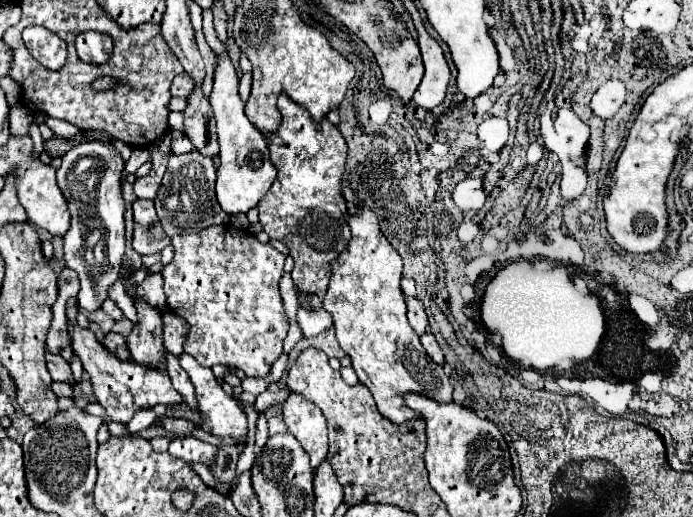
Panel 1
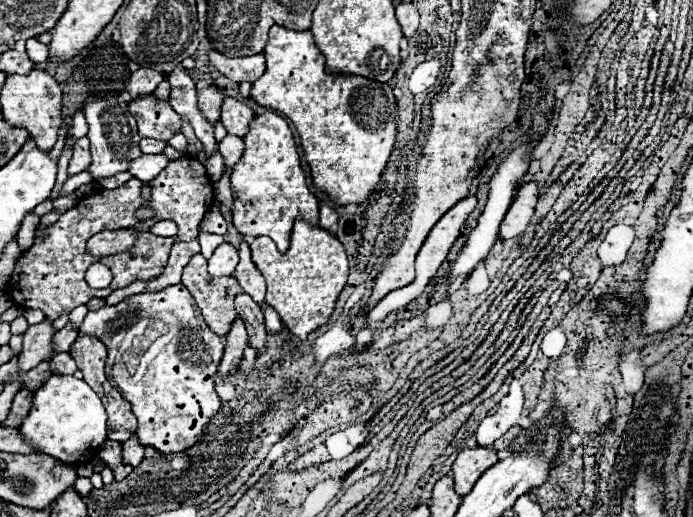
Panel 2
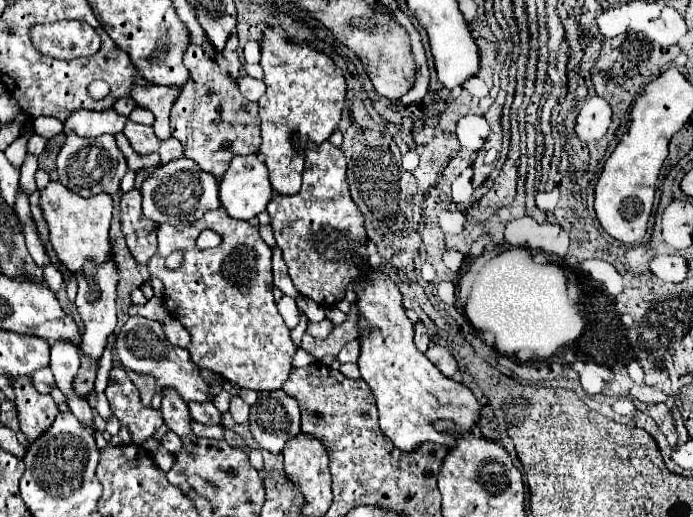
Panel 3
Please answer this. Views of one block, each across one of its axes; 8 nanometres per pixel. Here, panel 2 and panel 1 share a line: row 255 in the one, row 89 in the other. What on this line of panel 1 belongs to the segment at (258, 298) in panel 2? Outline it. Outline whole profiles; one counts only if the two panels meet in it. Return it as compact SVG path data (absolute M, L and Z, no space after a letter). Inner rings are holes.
M244 73L244 76L239 80L239 95L244 103L247 102L252 85L252 74Z

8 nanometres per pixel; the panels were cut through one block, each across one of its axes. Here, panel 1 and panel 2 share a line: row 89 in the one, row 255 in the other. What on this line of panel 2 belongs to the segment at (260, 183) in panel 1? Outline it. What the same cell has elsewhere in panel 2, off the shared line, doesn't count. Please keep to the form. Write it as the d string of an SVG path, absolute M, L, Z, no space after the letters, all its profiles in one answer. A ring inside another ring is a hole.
M222 242L208 260L208 272L212 276L232 276L236 264L238 264L238 250L232 244Z

